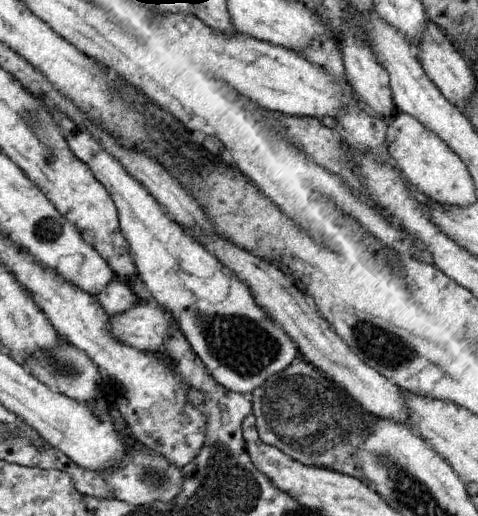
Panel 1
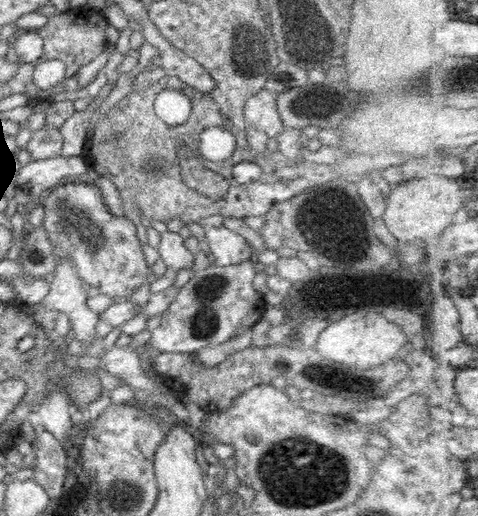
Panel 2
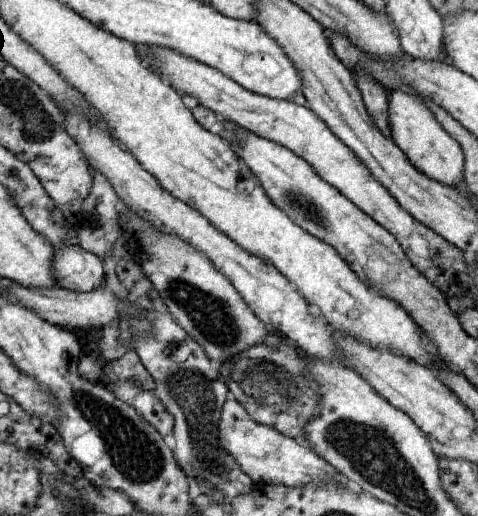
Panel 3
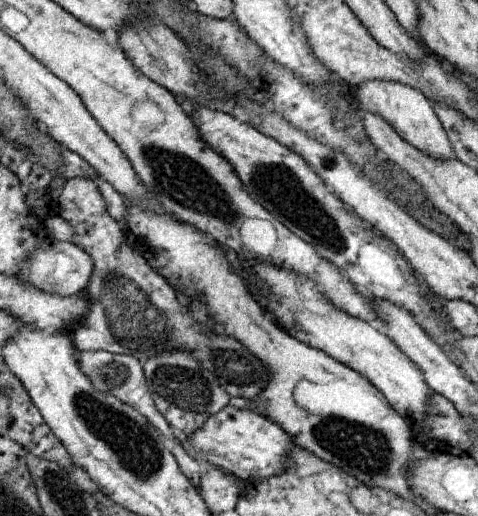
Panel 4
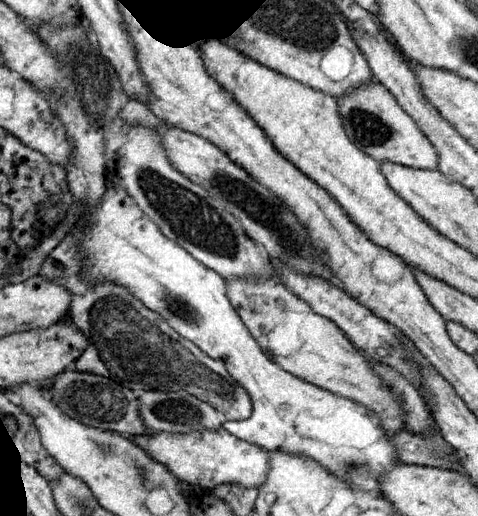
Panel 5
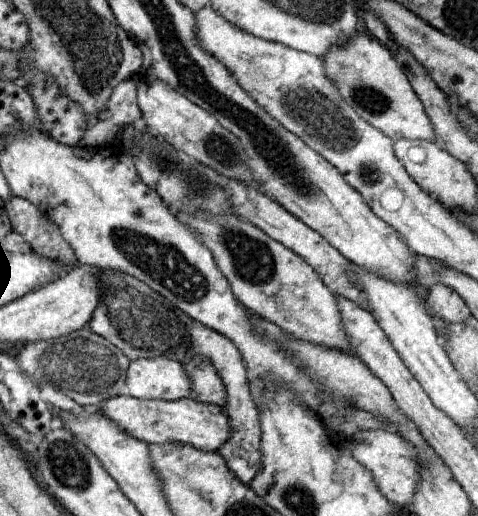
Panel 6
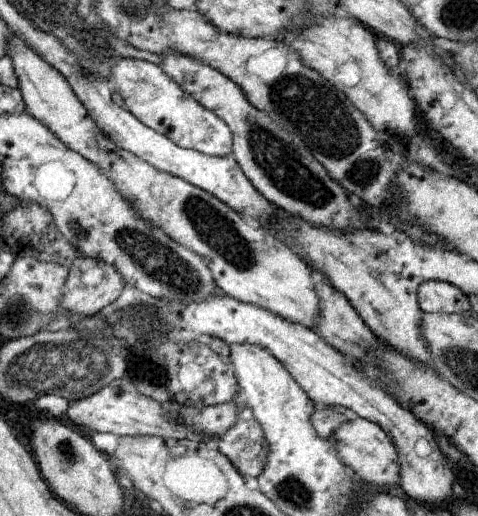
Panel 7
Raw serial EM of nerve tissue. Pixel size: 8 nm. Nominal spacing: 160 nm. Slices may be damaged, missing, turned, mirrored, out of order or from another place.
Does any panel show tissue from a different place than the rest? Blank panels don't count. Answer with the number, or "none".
2

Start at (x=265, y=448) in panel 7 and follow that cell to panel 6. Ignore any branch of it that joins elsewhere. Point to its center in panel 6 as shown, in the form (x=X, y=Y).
(x=142, y=324)

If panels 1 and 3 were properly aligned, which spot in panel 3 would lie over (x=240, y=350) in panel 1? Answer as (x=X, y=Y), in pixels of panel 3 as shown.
(x=226, y=329)

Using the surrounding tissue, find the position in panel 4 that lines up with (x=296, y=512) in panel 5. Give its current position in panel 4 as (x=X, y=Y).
(x=295, y=486)

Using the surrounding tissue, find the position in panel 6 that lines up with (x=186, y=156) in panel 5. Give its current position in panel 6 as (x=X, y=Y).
(x=189, y=125)

